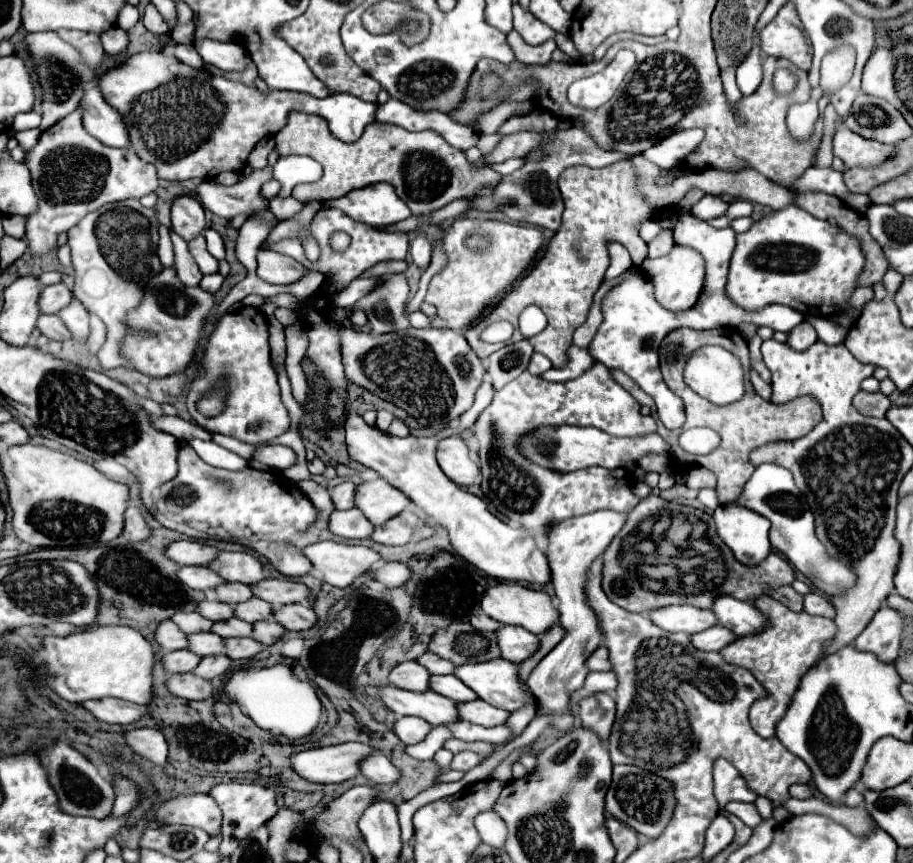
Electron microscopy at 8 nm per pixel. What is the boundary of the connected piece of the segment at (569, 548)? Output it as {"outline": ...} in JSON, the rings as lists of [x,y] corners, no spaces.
{"outline":[[[599,510],[593,514],[585,514],[579,518],[569,518],[563,522],[557,522],[555,526],[549,526],[547,530],[547,558],[551,562],[553,572],[553,588],[555,596],[559,600],[557,610],[561,614],[559,624],[565,630],[563,640],[531,670],[527,678],[527,686],[537,698],[537,714],[553,714],[553,728],[559,732],[569,732],[575,722],[575,714],[567,710],[569,698],[575,690],[579,690],[587,676],[585,660],[591,656],[591,652],[601,642],[601,630],[597,624],[597,616],[587,604],[587,572],[591,562],[603,554],[603,550],[611,544],[613,536],[623,528],[627,514],[615,512],[615,510]]]}

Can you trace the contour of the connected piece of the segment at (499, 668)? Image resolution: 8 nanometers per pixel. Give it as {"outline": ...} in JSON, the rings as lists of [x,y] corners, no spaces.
{"outline":[[[497,658],[495,662],[467,664],[455,668],[455,676],[471,686],[479,698],[491,706],[515,712],[527,704],[535,704],[533,694],[523,686],[519,668],[513,662]]]}

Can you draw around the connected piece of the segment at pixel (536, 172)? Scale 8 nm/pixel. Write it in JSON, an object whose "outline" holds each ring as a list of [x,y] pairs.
{"outline":[[[573,122],[573,124],[575,126],[571,126],[571,128],[557,130],[553,140],[531,150],[523,158],[525,164],[519,170],[515,170],[513,174],[503,178],[503,182],[495,190],[495,200],[499,202],[501,212],[505,216],[513,218],[515,222],[527,222],[527,224],[533,224],[539,228],[549,228],[555,232],[559,228],[559,218],[563,212],[563,198],[557,188],[559,174],[569,166],[587,165],[592,168],[601,168],[623,158],[623,154],[619,154],[617,151],[605,151],[601,150],[599,146],[595,146],[595,142],[587,136],[587,132],[577,128],[579,126],[577,122]]]}

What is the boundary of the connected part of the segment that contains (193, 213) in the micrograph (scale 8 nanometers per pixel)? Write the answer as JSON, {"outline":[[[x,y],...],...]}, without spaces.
{"outline":[[[191,196],[175,198],[171,208],[171,222],[173,222],[173,230],[187,242],[197,238],[207,224],[203,206]]]}

